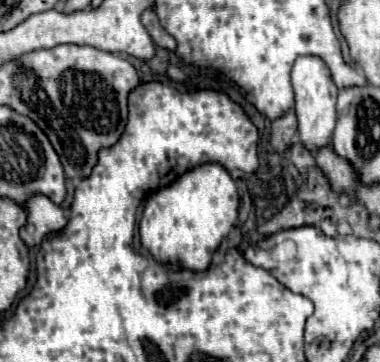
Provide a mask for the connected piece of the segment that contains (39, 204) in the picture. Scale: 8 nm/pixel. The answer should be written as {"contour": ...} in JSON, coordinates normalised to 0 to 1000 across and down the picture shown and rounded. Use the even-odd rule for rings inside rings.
{"contour":[[[89,533],[63,561],[63,577],[74,605],[68,605],[68,622],[53,633],[53,655],[74,682],[105,677],[121,644],[158,638],[174,622],[174,599],[163,577],[111,533]]]}

